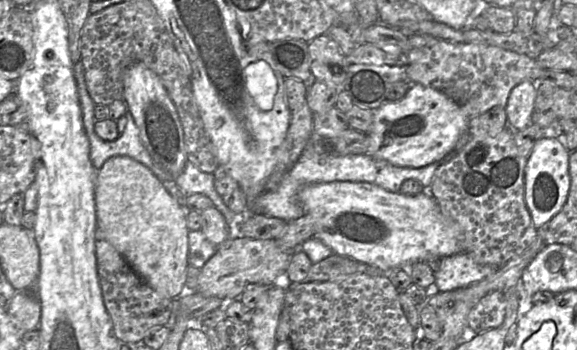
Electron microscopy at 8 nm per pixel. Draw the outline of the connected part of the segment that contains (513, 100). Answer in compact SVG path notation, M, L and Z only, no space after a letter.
M525 80L517 84L510 92L505 105L508 122L514 128L521 130L531 124L536 84Z

